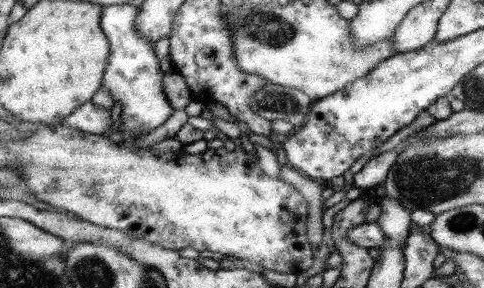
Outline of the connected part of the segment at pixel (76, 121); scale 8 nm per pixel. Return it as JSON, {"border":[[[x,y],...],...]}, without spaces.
{"border":[[[87,102],[64,120],[63,124],[77,128],[82,132],[97,135],[108,135],[113,124],[112,113],[100,105]]]}

